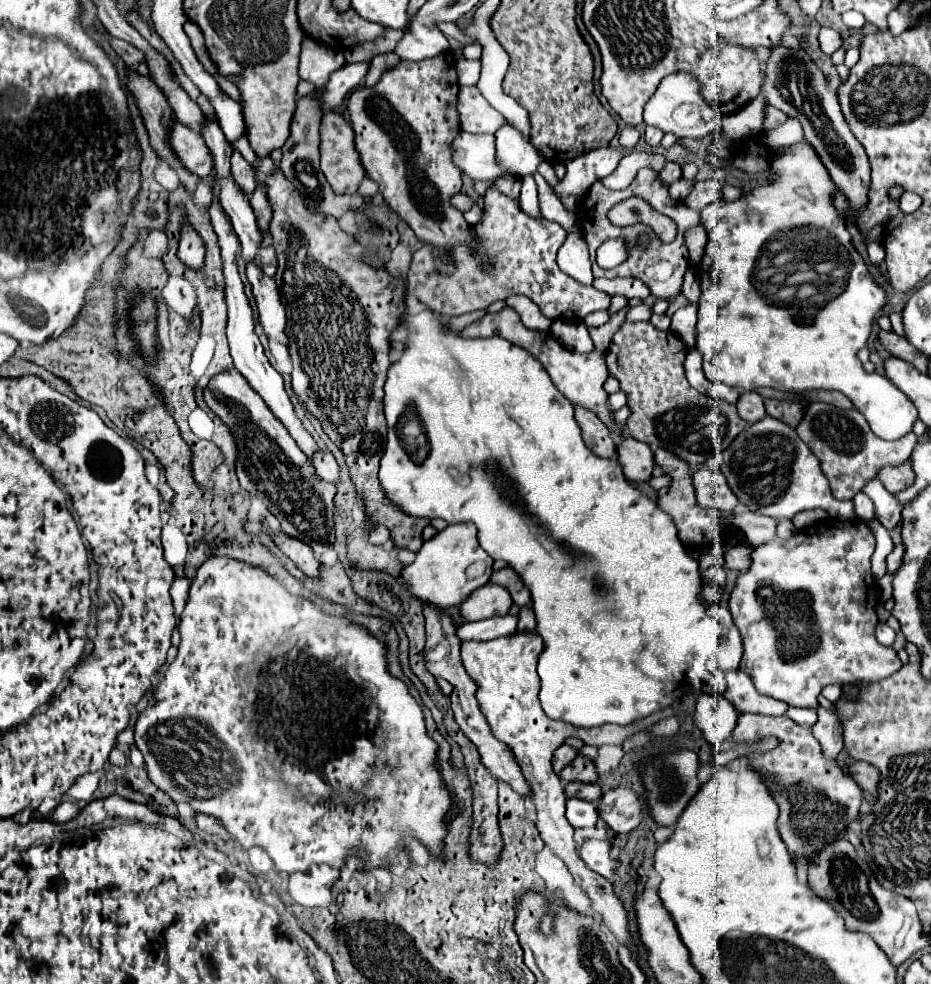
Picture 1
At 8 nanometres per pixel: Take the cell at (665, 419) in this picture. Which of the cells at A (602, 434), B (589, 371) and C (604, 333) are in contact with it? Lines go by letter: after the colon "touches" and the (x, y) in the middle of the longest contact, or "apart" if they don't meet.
A: apart
B: touches (605, 364)
C: touches (614, 335)

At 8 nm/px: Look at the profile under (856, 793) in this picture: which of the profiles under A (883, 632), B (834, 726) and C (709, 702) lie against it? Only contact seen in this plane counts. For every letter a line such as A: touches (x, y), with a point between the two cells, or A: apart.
A: apart
B: touches (820, 745)
C: touches (731, 731)

